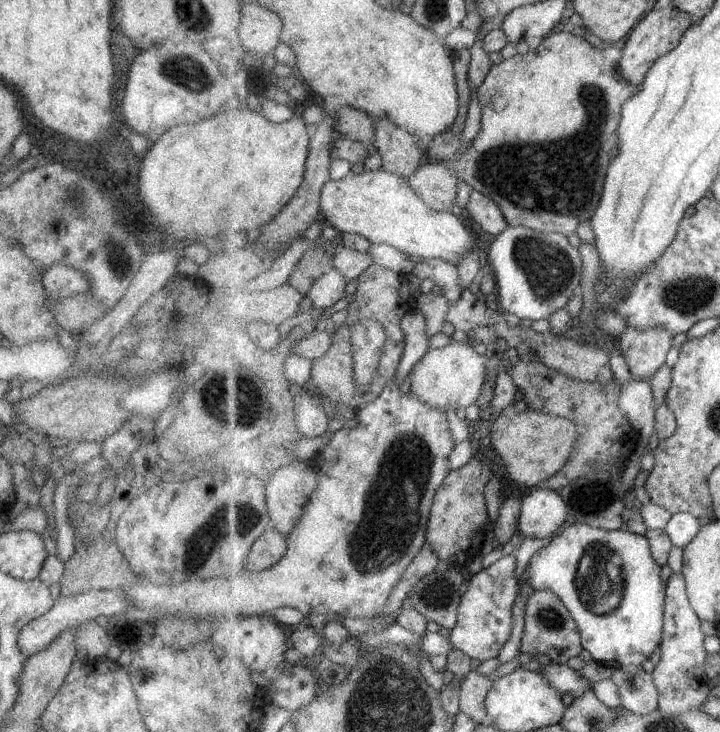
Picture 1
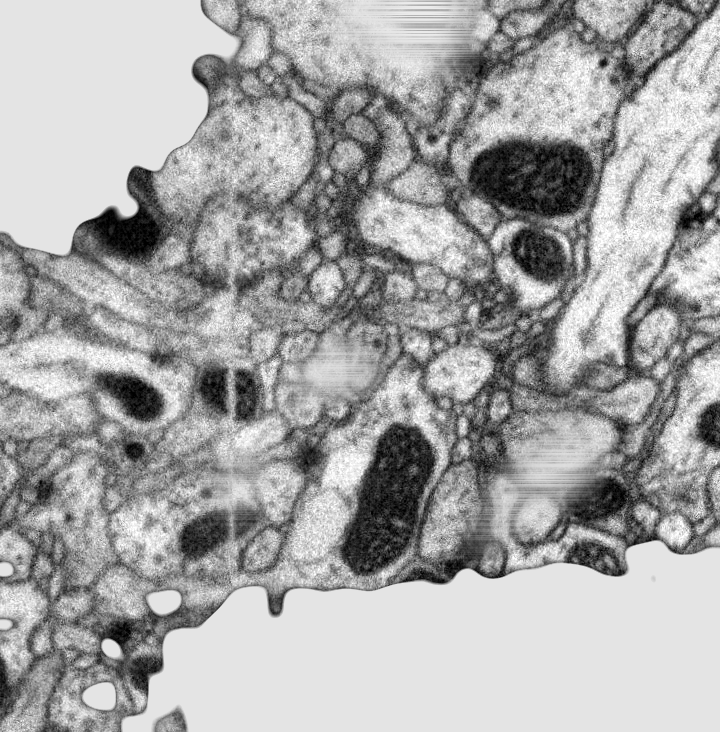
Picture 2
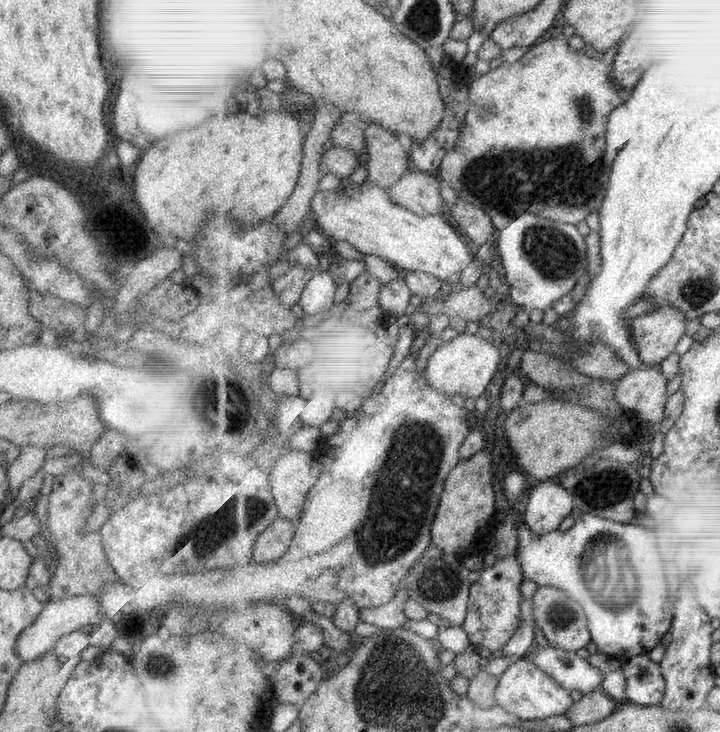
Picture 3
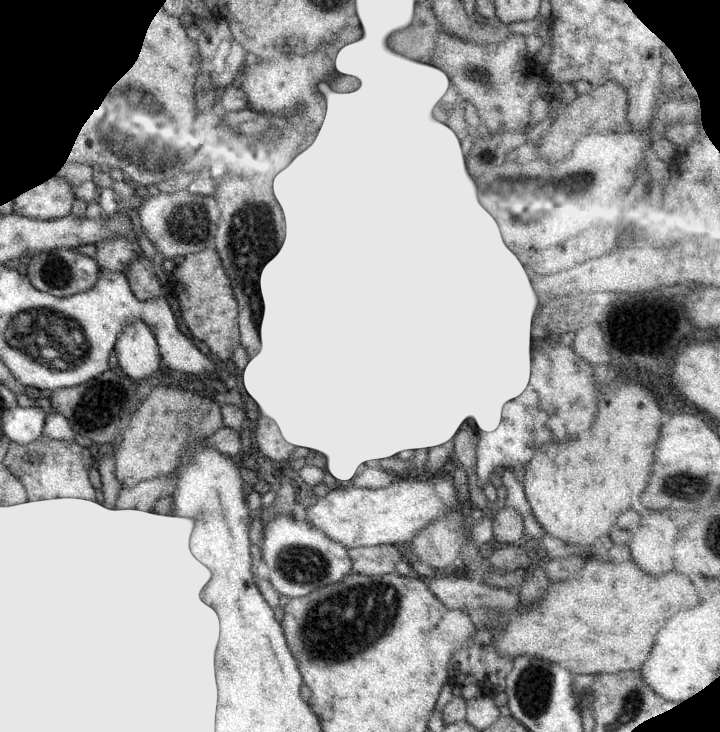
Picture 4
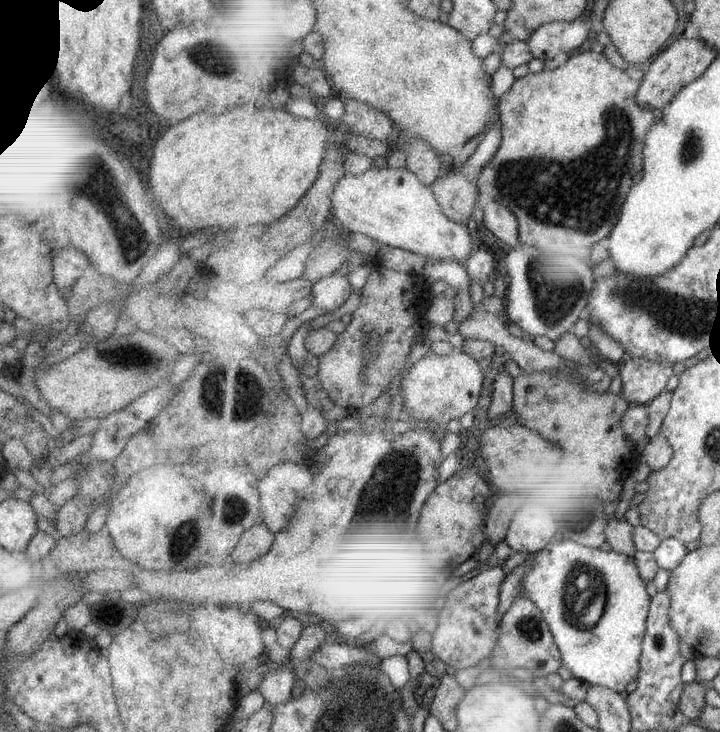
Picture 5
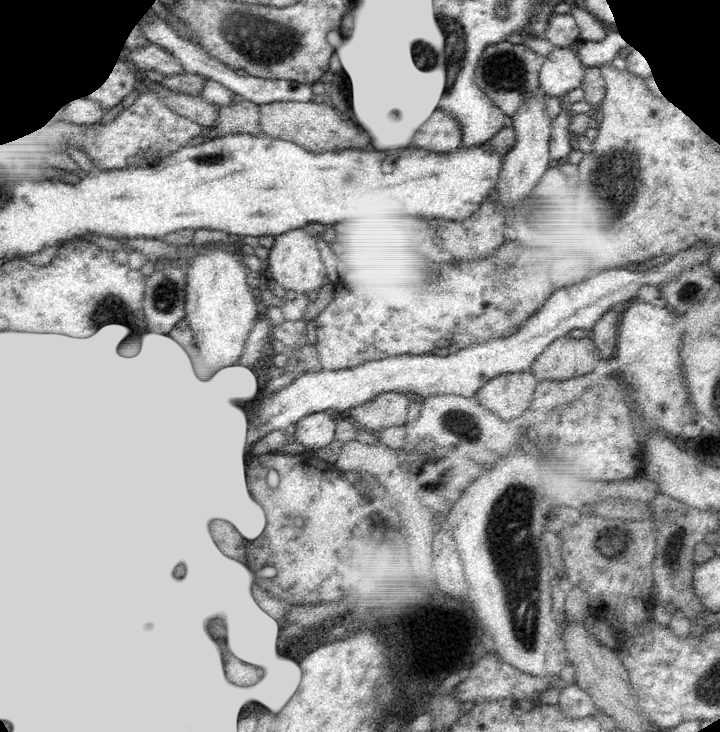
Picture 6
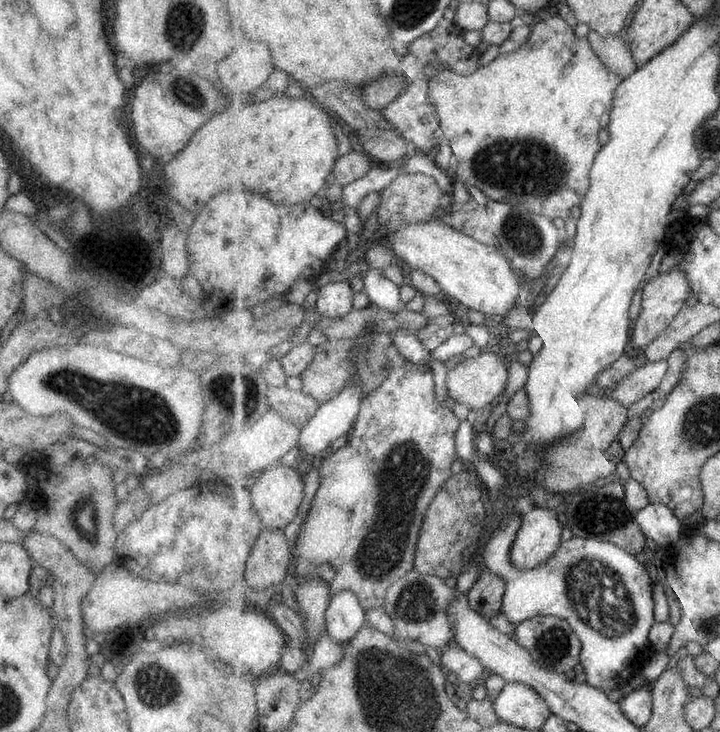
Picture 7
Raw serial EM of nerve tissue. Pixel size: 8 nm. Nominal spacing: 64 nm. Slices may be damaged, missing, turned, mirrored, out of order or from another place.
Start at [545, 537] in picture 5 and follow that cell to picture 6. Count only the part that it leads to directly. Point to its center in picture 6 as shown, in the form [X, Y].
[433, 129]

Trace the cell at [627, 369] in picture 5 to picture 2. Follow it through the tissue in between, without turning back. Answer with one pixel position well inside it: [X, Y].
[659, 331]

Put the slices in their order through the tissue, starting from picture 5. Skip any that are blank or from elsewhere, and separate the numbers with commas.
5, 1, 3, 2, 4, 7, 6

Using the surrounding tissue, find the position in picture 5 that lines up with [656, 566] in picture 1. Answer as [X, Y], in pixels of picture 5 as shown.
[638, 590]

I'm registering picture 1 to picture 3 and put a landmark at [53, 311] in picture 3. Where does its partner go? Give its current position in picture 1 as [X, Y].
[62, 302]

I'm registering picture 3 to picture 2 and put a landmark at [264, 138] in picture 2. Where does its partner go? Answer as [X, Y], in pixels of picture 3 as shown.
[255, 147]

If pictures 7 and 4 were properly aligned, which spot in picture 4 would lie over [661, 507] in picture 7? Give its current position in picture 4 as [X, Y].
[33, 435]

